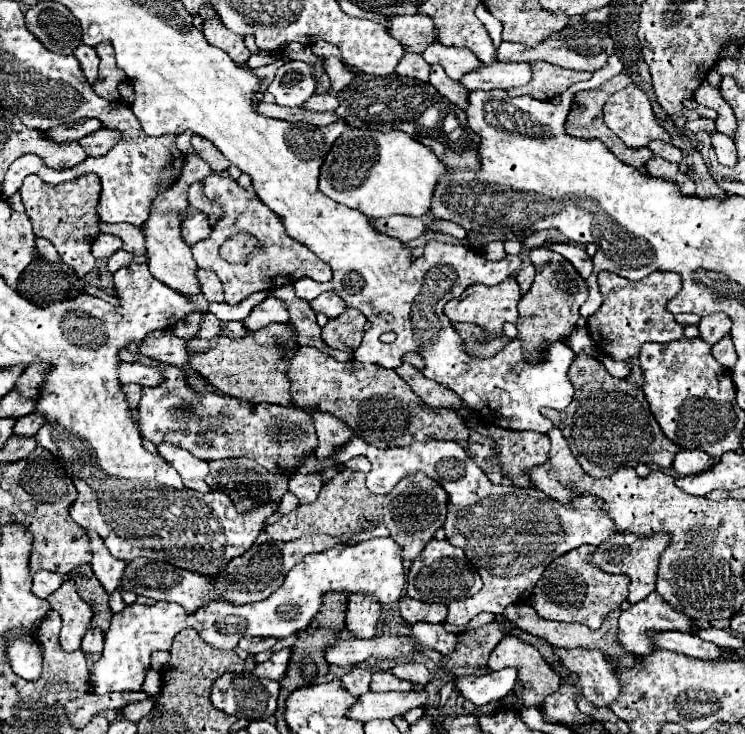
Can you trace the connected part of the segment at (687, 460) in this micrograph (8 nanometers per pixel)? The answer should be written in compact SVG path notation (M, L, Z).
M681 448L671 464L671 468L679 474L679 476L687 476L687 474L697 474L703 472L707 468L711 468L711 456L707 456L705 452L701 452L699 448Z

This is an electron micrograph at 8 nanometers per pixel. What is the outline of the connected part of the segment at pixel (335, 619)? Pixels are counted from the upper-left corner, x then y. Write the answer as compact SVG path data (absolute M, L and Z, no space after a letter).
M327 592L327 596L323 596L319 616L315 616L315 620L311 620L311 624L303 632L297 634L297 642L291 648L291 660L289 660L287 674L281 680L281 694L279 694L277 712L285 710L285 700L293 690L307 686L309 682L313 682L313 678L327 676L329 664L325 660L325 648L329 644L333 644L337 640L337 634L345 628L345 612L347 612L347 596L343 596L343 592Z

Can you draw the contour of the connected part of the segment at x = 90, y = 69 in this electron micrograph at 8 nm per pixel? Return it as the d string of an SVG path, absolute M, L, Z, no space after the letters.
M81 44L81 46L73 52L73 56L79 60L81 70L83 70L87 82L93 84L93 82L97 80L97 66L99 66L99 56L97 56L97 52L95 52L93 48Z

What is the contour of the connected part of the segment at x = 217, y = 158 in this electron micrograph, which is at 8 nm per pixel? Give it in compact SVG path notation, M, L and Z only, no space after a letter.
M195 134L191 138L191 144L193 144L195 152L211 166L213 172L223 172L223 170L227 170L231 166L231 162L225 160L225 156L213 144L209 144L209 140L205 140L205 138L201 138L201 136Z

